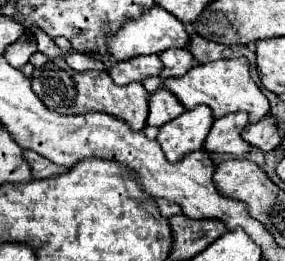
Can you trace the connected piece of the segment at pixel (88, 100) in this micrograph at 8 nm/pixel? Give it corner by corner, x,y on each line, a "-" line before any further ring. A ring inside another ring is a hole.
48,60
44,68
34,70
32,88
38,98
52,110
60,114
84,114
88,110
112,114
120,120
126,120
134,132
140,132
146,126
148,116
148,92
142,82
130,82
128,86
118,86
106,70
86,70
76,72
64,60

